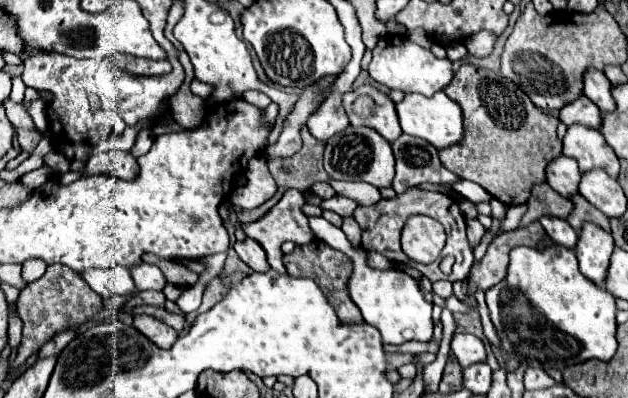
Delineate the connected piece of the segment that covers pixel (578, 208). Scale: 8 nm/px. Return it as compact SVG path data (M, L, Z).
M575 194L569 198L573 202L573 210L571 214L567 216L567 222L575 228L575 230L581 230L581 224L583 222L593 222L593 224L599 224L603 230L611 230L609 228L609 218L603 216L603 212L599 212L593 204L589 204L587 200L583 200L583 196Z

